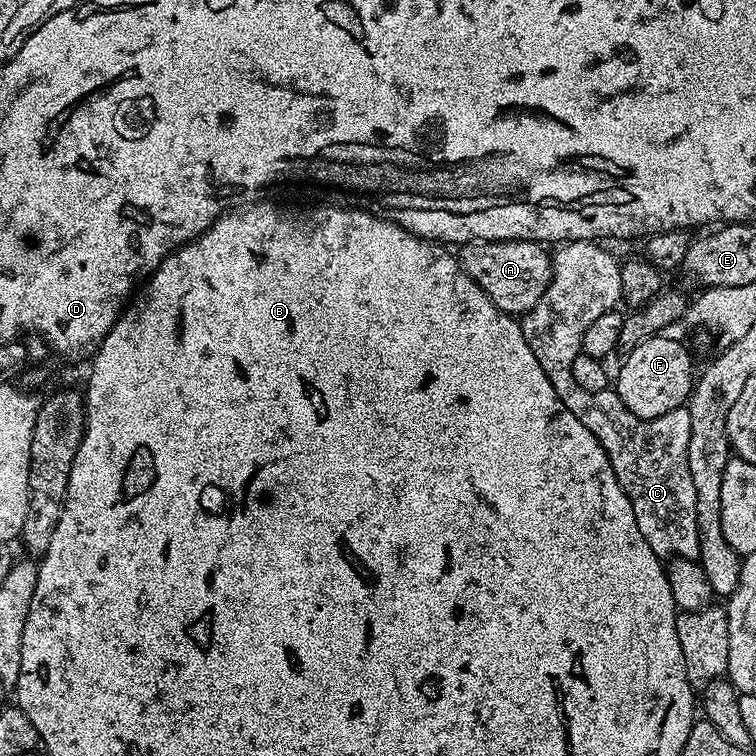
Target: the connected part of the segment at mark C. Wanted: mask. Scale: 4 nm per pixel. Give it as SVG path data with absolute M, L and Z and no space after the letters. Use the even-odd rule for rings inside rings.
M569 240L567 242L561 243L560 248L557 252L553 251L551 253L552 257L552 277L550 282L546 286L546 294L542 294L542 298L538 298L538 302L531 308L529 312L523 313L522 316L522 327L524 329L524 337L526 342L530 342L530 350L534 350L534 358L538 358L538 366L542 366L542 370L546 370L546 378L550 378L550 386L554 386L554 394L558 394L558 398L562 398L562 406L566 406L566 410L570 410L570 414L574 414L574 418L578 418L578 422L582 422L582 426L586 426L586 430L590 430L590 434L594 434L594 438L598 438L598 442L602 446L602 450L606 450L606 458L610 458L610 466L614 466L614 474L618 478L618 482L622 486L622 490L626 494L626 498L630 498L630 506L634 506L634 518L638 518L638 530L642 530L642 538L646 538L646 542L650 542L650 550L654 550L654 554L659 556L661 561L667 562L673 558L677 560L695 560L699 561L700 559L700 547L698 546L698 510L696 509L696 491L694 490L694 482L690 478L690 462L688 461L688 451L690 450L690 414L688 413L687 407L675 408L670 410L665 414L665 416L659 416L658 418L650 418L649 420L643 420L638 418L633 414L627 406L622 402L622 398L615 392L615 390L605 390L603 392L591 392L590 390L582 390L582 386L578 386L578 382L574 382L574 374L572 373L572 363L574 358L578 355L581 355L582 349L584 347L584 335L586 330L590 330L590 326L600 317L602 314L613 311L621 303L624 291L622 290L622 274L620 273L621 261L619 259L615 260L610 253L607 252L607 247L601 246L599 243L593 242L591 240Z

